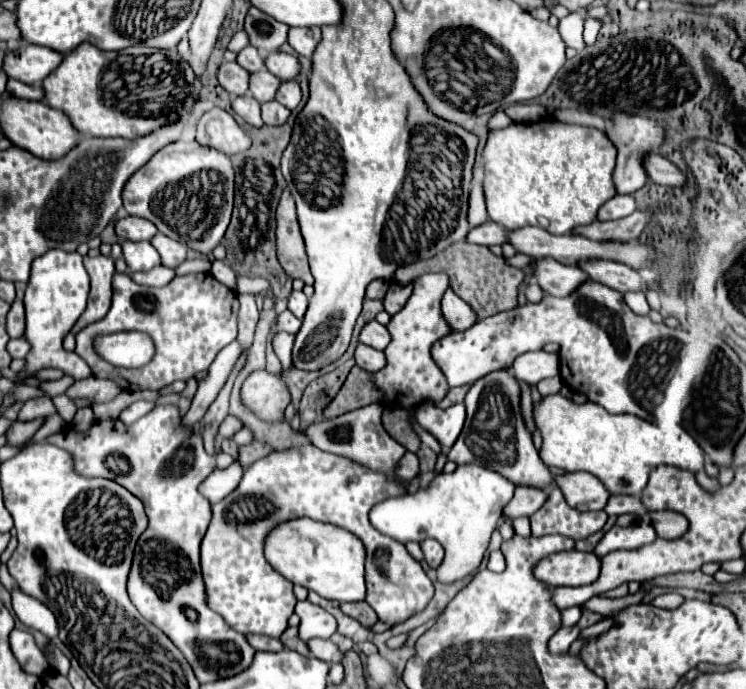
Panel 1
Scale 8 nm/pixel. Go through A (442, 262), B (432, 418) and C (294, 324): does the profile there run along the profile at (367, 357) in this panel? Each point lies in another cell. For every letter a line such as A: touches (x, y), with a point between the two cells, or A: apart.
A: apart
B: apart
C: apart

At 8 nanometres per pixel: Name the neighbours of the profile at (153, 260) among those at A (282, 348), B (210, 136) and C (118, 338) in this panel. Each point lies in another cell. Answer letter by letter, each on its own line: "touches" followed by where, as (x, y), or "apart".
A: apart
B: apart
C: apart

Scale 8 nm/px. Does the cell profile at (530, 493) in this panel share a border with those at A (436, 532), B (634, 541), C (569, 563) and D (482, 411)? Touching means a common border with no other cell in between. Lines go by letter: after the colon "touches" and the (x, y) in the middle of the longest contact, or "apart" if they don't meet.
A: touches (510, 500)
B: apart
C: apart
D: touches (533, 486)

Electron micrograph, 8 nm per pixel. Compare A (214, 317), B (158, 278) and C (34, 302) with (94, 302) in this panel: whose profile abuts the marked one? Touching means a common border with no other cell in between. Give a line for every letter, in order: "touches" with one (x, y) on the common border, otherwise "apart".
A: touches (107, 311)
B: apart
C: touches (88, 294)

